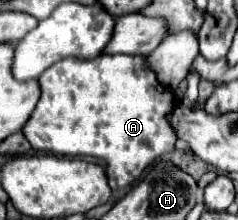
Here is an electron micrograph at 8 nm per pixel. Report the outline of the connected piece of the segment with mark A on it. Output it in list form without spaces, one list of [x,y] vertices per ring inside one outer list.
[[[100,53],[94,59],[62,59],[40,75],[42,95],[40,101],[24,125],[24,135],[34,149],[46,149],[56,155],[72,157],[96,157],[104,159],[108,167],[108,179],[112,189],[124,189],[132,185],[148,165],[174,149],[178,141],[176,131],[170,127],[170,115],[176,107],[176,95],[162,87],[150,63],[142,55],[108,55]]]

